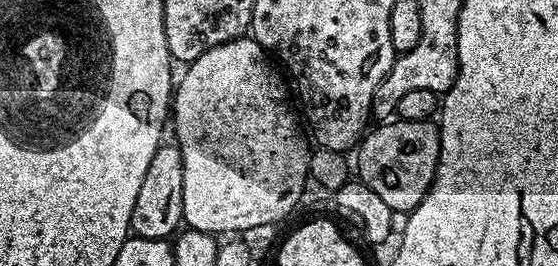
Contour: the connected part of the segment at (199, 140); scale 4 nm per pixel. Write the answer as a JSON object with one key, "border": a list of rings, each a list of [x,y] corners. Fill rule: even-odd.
{"border":[[[246,35],[244,37],[236,37],[235,39],[231,39],[227,43],[219,43],[219,47],[211,47],[211,51],[203,51],[203,55],[199,55],[199,59],[195,59],[194,61],[188,62],[188,69],[183,78],[182,82],[179,82],[175,85],[175,92],[171,98],[171,120],[176,129],[176,145],[181,148],[181,154],[183,155],[183,221],[188,228],[198,229],[199,231],[203,231],[207,235],[222,235],[221,233],[229,233],[225,235],[241,235],[241,232],[244,229],[261,229],[264,225],[273,225],[276,221],[281,221],[285,216],[288,215],[289,212],[292,211],[293,208],[296,207],[297,204],[301,201],[301,196],[305,193],[305,181],[310,180],[309,176],[309,154],[311,152],[310,146],[305,146],[305,137],[306,134],[303,132],[301,134],[301,129],[297,126],[297,117],[293,114],[293,109],[291,106],[285,102],[285,85],[286,82],[283,80],[282,74],[278,72],[276,73],[273,70],[274,62],[271,60],[270,54],[267,50],[261,46],[257,41],[254,41],[252,36]]]}

